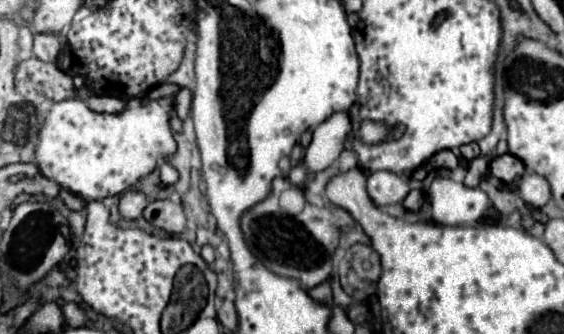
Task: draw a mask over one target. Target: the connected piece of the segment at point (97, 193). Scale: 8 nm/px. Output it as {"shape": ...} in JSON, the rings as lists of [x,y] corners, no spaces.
{"shape":[[[137,98],[127,100],[121,114],[95,114],[83,100],[63,100],[57,102],[45,118],[45,124],[39,130],[37,146],[37,166],[43,176],[55,180],[61,188],[67,188],[87,200],[103,200],[105,196],[115,196],[135,184],[141,176],[147,176],[155,170],[155,162],[161,156],[171,156],[175,152],[175,138],[169,128],[171,104],[161,106],[153,100],[143,102]]]}

